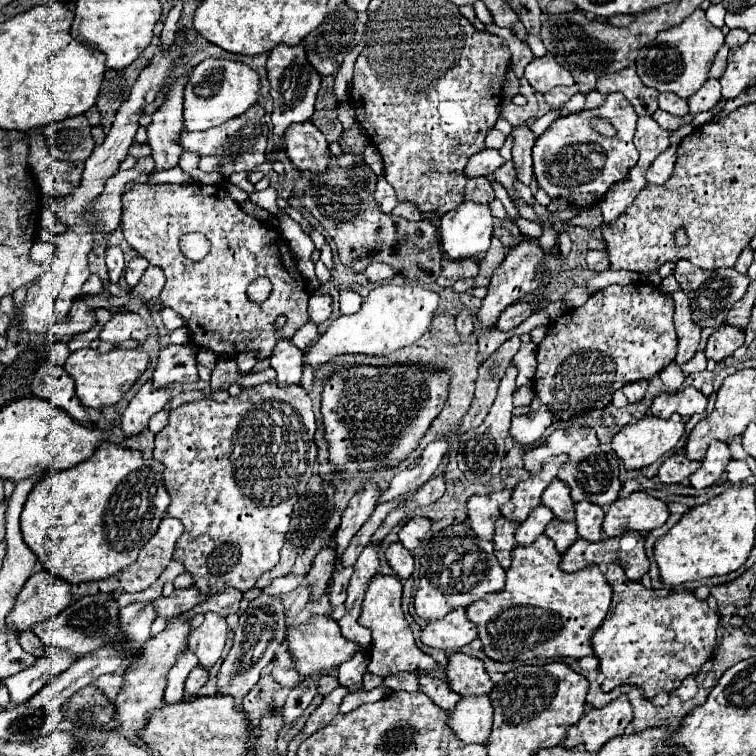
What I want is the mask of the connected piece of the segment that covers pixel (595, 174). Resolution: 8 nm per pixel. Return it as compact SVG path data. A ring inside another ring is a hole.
M608 94L604 106L596 110L582 110L578 114L554 120L550 128L536 138L532 148L534 176L538 186L550 198L566 198L578 208L594 206L598 200L602 200L612 184L622 180L636 166L638 152L632 142L636 122L638 114L624 94ZM592 118L606 118L618 130L618 134L614 138L602 136L592 128Z

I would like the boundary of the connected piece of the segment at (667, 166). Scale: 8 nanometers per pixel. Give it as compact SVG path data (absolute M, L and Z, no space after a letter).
M670 146L666 152L662 152L654 160L654 164L646 172L646 180L650 184L664 184L672 176L672 168L676 162L676 150L678 150L678 146Z

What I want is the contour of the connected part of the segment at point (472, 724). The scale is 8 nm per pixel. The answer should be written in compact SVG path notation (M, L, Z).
M488 696L460 698L448 714L448 726L466 744L486 744L492 732L492 702Z

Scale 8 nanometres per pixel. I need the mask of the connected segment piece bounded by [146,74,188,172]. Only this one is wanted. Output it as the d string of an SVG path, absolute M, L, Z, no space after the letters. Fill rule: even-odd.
M182 74L170 82L166 100L152 114L152 124L146 128L148 144L152 146L152 158L156 162L156 172L178 166L178 158L182 154L178 138L180 138L180 132L184 130L182 92L184 92L186 80L188 80L188 74Z

